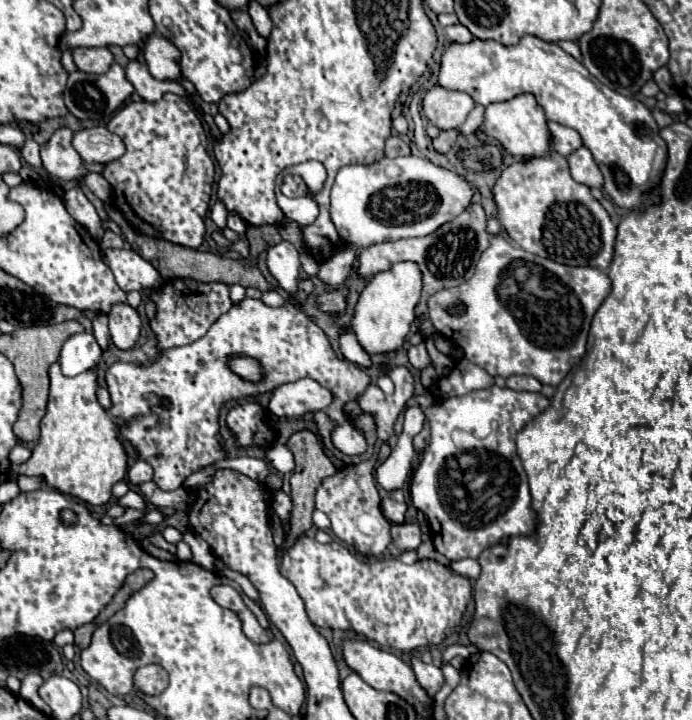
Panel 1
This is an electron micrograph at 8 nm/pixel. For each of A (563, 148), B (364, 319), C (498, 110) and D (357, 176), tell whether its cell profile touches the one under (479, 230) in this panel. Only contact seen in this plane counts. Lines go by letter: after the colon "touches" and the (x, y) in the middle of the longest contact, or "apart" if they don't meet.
A: apart
B: touches (420, 279)
C: apart
D: touches (423, 235)

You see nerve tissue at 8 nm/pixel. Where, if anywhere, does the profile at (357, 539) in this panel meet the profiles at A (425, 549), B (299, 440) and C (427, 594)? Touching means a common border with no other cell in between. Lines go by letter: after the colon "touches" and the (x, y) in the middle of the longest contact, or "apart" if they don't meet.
A: apart
B: touches (320, 485)
C: touches (351, 549)

